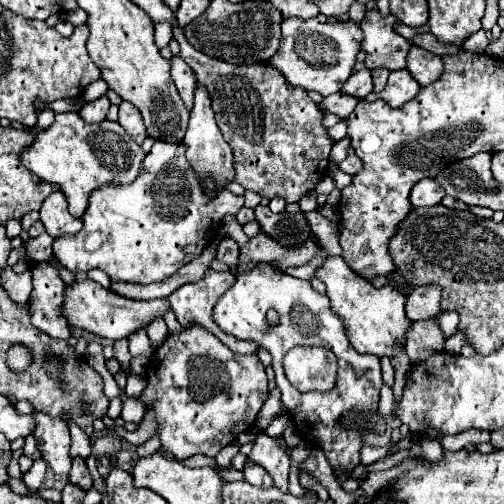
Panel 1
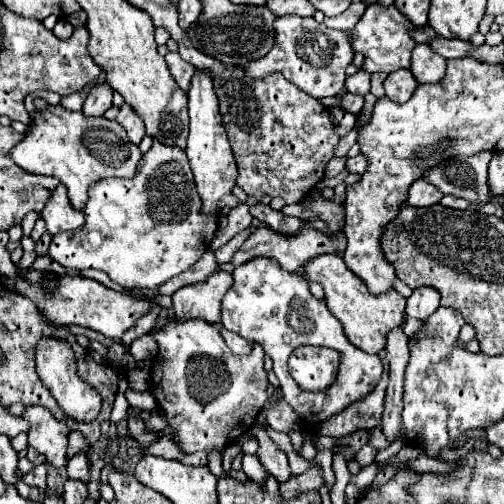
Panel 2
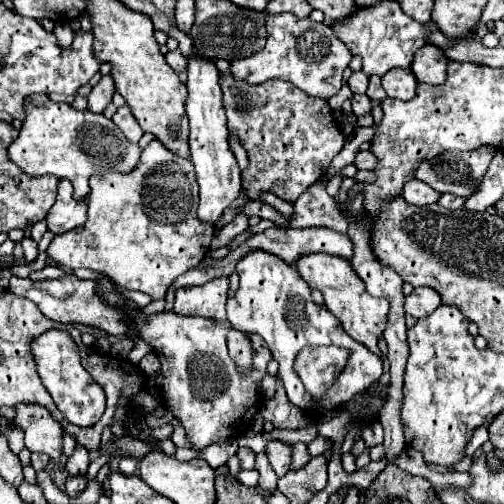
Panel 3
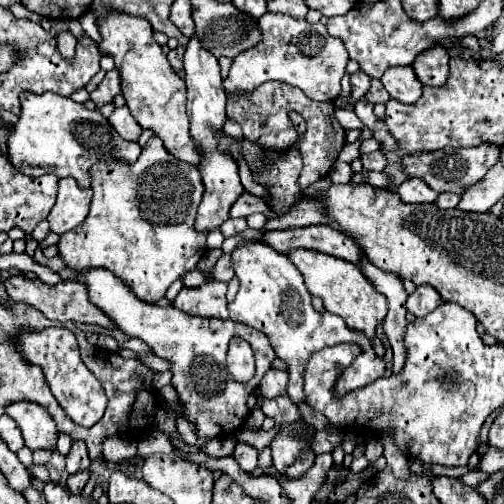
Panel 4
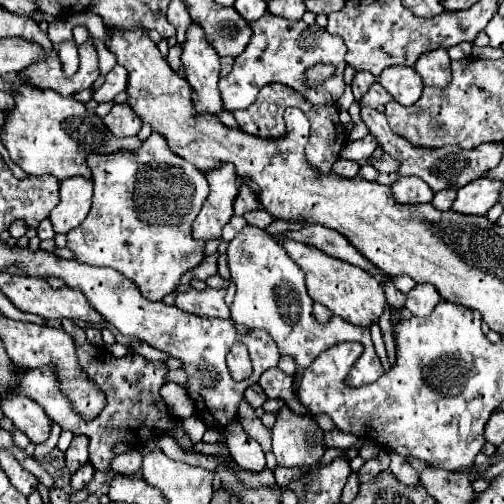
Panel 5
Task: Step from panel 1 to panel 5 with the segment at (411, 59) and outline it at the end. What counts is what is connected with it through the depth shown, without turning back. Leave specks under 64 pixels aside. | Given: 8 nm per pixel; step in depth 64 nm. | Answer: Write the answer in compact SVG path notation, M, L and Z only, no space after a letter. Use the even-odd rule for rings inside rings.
M432 50L424 56L418 58L416 62L416 72L422 76L426 86L438 86L446 88L452 80L452 70L450 70L450 56L448 52L442 50Z

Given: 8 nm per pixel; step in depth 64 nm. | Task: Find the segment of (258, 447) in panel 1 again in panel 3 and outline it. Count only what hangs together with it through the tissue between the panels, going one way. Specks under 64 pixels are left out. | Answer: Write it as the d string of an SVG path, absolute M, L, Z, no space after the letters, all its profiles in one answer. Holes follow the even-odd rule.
M270 440L266 446L266 454L278 476L284 476L290 470L290 462L292 462L292 446L290 444L286 444L282 440Z

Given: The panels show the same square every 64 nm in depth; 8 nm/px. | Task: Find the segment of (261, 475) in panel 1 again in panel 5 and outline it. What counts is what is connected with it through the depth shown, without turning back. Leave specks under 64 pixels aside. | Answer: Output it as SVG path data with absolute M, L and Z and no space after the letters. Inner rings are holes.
M232 418L226 426L226 446L240 468L258 472L266 466L262 446L248 436L248 432L244 430L238 418Z

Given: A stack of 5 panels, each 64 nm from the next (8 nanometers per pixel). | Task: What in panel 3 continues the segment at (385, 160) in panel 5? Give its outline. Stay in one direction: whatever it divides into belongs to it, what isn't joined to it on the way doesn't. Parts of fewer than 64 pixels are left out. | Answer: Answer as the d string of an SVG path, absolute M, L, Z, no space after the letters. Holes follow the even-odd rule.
M362 150L362 152L356 156L354 164L358 166L358 170L372 170L372 168L378 166L378 160L376 160L376 154L372 154L372 152L368 152L368 150Z

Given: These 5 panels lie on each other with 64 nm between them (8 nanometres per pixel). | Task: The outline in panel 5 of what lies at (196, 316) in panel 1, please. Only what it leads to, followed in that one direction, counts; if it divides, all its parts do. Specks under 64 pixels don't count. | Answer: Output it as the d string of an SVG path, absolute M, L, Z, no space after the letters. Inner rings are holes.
M206 288L204 292L198 290L190 290L184 294L176 296L176 306L184 312L196 314L196 316L216 316L216 318L230 318L230 310L224 304L224 290L214 290L214 288ZM235 344L226 358L227 367L234 380L245 380L252 374L252 364L248 349L243 344Z

